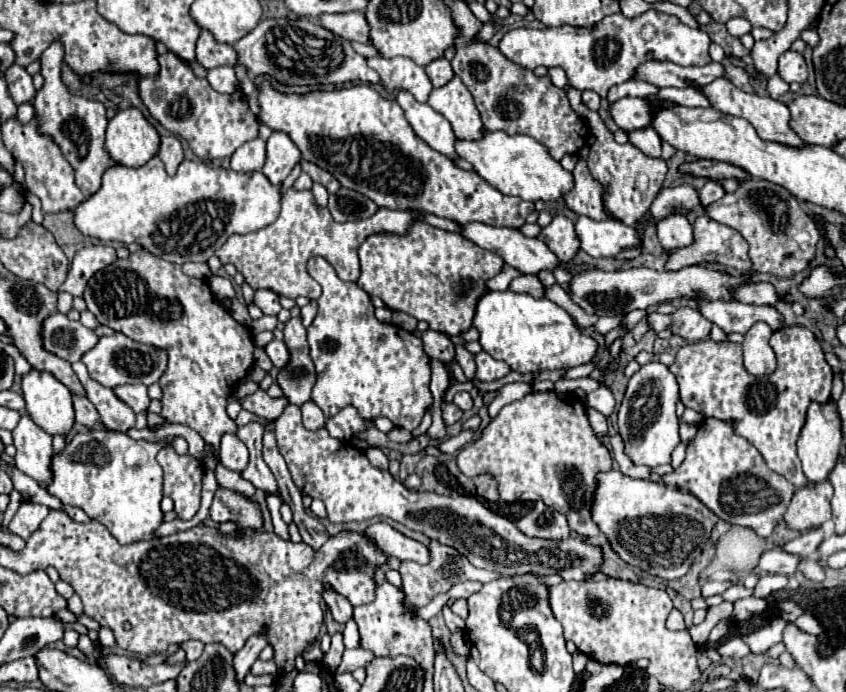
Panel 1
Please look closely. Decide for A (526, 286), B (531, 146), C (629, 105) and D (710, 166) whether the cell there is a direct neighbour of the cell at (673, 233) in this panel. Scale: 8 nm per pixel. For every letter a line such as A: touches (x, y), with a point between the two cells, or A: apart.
A: apart
B: apart
C: apart
D: apart

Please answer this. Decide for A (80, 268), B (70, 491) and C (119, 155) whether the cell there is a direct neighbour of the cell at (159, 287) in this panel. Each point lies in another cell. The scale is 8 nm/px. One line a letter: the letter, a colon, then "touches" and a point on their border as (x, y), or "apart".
A: touches (95, 273)
B: touches (156, 529)
C: apart

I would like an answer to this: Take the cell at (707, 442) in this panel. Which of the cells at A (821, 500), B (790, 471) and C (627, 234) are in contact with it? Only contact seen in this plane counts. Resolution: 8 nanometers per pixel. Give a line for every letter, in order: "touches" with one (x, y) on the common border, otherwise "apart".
A: touches (788, 505)
B: touches (755, 447)
C: apart

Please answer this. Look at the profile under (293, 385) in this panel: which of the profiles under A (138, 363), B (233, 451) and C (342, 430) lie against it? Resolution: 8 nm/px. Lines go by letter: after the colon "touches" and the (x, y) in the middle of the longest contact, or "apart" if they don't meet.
A: apart
B: apart
C: apart

